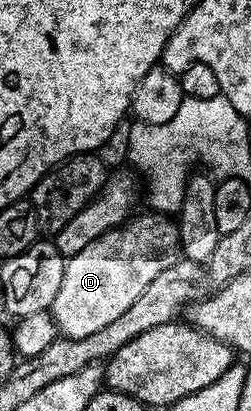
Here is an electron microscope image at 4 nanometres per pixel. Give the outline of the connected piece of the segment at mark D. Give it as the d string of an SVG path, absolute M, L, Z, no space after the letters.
M147 213L141 218L133 217L115 230L108 230L101 238L95 238L90 244L86 244L82 252L65 261L62 288L58 288L58 296L54 296L54 304L50 311L56 322L56 329L63 337L81 338L106 328L106 324L118 320L118 316L122 316L122 312L126 312L126 308L130 308L130 304L134 304L134 300L142 296L142 291L149 284L154 284L155 278L161 272L166 272L170 264L177 262L181 253L177 223L171 217Z

